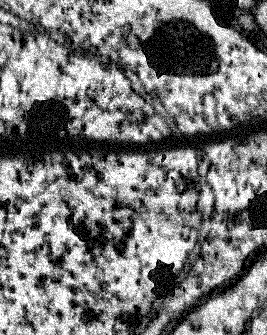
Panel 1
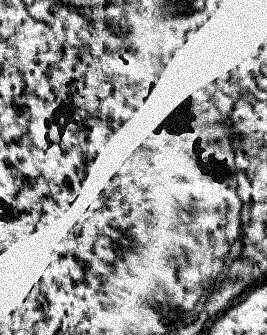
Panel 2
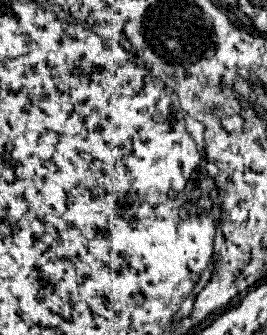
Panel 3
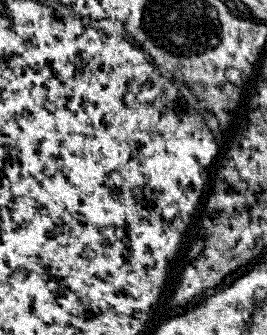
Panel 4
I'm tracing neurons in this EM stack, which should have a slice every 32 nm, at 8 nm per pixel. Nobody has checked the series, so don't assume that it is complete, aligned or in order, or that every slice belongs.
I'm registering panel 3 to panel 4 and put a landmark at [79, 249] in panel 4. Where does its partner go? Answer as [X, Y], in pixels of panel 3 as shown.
[63, 252]

